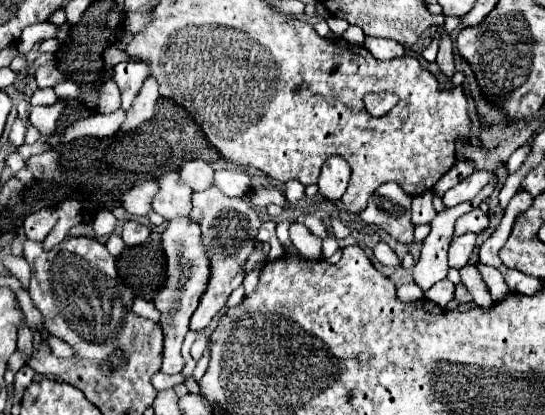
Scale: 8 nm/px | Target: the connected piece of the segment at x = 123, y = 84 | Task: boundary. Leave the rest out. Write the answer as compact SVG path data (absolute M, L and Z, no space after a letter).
M144 61L122 62L114 67L114 81L122 93L122 109L128 111L148 77L148 65Z

